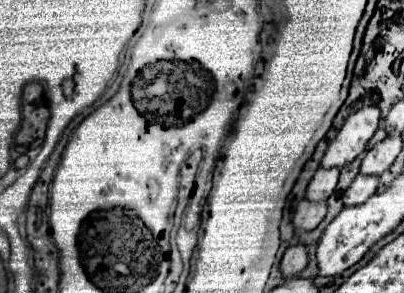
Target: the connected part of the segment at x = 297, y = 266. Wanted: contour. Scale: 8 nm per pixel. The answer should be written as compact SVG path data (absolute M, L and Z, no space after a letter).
M293 245L285 251L283 255L283 261L281 261L281 273L283 275L297 275L301 273L309 263L309 253L307 253L307 247L305 245Z

